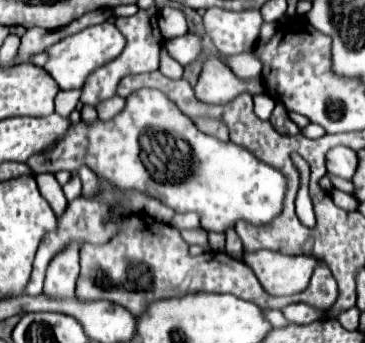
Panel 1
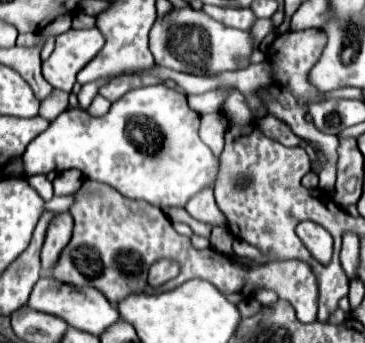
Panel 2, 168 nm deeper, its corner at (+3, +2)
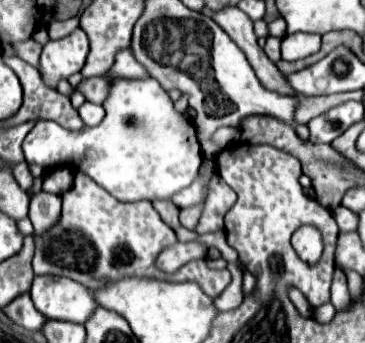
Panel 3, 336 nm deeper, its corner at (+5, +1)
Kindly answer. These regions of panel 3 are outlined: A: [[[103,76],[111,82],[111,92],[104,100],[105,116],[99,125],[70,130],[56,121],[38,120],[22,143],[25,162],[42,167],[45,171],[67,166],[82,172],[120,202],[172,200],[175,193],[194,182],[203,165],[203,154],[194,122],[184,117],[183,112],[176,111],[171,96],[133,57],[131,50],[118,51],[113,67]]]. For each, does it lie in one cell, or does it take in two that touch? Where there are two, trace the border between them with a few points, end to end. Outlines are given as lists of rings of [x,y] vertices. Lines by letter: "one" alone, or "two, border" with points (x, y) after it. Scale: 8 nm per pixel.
A: two, border (150, 77), (114, 78), (110, 81)

